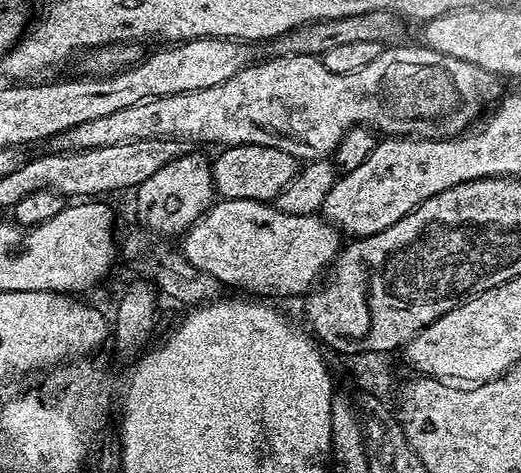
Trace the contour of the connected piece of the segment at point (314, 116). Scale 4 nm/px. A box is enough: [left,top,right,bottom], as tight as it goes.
[54,44,500,160]

